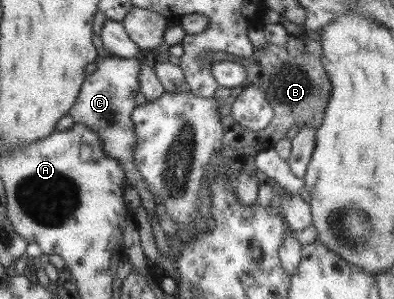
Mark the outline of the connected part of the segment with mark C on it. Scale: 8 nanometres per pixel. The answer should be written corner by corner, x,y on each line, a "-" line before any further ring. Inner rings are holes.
114,56
96,57
95,61
97,62
96,70
83,80
80,92
76,96
72,107
68,109
67,114
72,117
74,123
84,125
92,130
92,133
96,134
103,144
104,155
112,158
120,165
126,182
136,189
138,197
140,197
140,203
147,212
147,219
152,228
154,224
151,221
150,213
155,208
154,197
145,187
140,173
133,164
132,156
136,136
134,136
130,115
132,115
132,110
136,107
134,96
139,91
138,69
141,63
134,57
120,58

